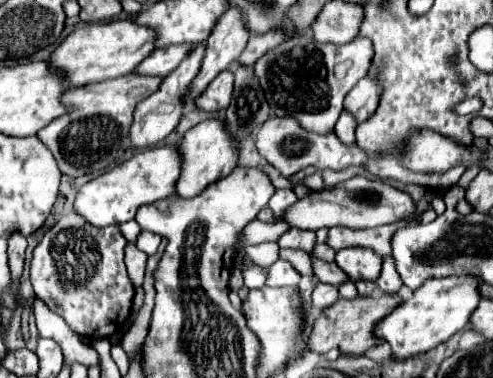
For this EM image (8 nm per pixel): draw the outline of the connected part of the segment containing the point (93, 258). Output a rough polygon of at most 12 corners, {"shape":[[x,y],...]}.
{"shape":[[61,216],[35,296],[79,336],[123,330],[135,296],[119,226]]}

